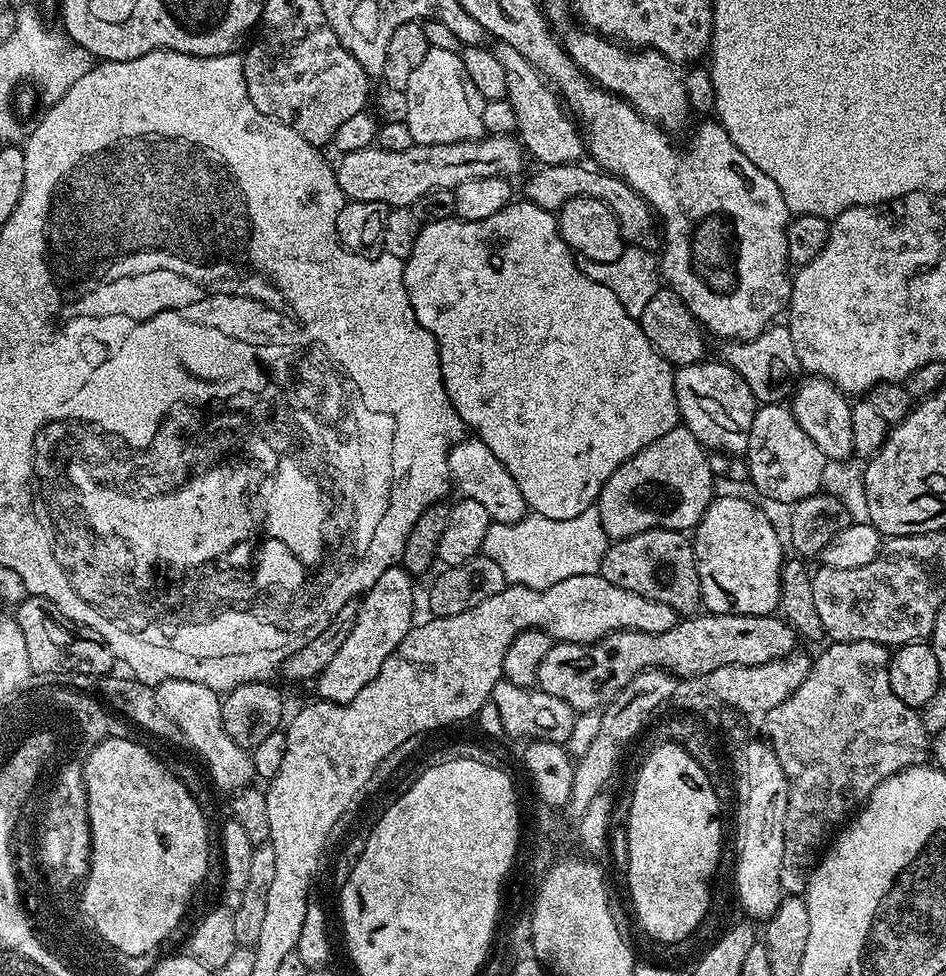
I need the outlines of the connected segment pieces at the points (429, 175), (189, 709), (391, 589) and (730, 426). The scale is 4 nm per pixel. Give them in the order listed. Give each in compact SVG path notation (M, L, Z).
M485 135L479 140L450 142L449 144L413 144L410 150L382 150L378 147L345 152L335 165L336 181L349 201L382 202L389 209L406 208L430 190L455 190L470 179L502 176L516 178L524 168L526 149L515 135Z
M166 680L166 690L162 690L162 700L158 700L158 706L176 723L181 737L185 741L188 739L189 746L208 763L206 772L211 783L219 791L221 788L227 794L235 794L253 783L256 771L252 765L251 751L238 746L238 742L234 742L222 726L221 699L221 693L210 686L202 686L202 682Z
M393 566L386 570L386 574L382 574L382 578L378 578L378 582L374 582L374 586L368 588L360 600L360 609L346 642L342 642L338 654L334 654L330 664L314 681L314 687L320 691L319 699L329 700L332 704L348 704L354 698L358 698L360 691L366 686L370 686L370 682L374 682L374 678L378 678L378 670L382 670L382 662L386 662L386 658L390 658L390 654L398 646L398 642L402 642L402 638L406 638L408 631L414 627L412 583L414 583L413 577L404 567Z
M705 358L698 364L676 368L672 381L683 427L698 438L704 449L713 453L747 453L750 422L754 422L758 401L750 386L746 386L744 379L729 364L715 364L711 358Z

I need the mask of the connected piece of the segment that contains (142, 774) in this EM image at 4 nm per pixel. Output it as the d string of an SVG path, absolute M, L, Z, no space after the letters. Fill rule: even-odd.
M110 737L101 741L93 749L84 764L84 785L88 793L88 821L91 824L91 860L88 864L88 873L83 881L82 905L83 912L93 928L96 929L110 947L116 947L128 955L144 954L161 947L160 943L175 930L184 916L184 911L190 908L193 892L201 887L203 876L210 863L208 856L208 822L209 817L199 808L197 797L192 796L190 790L183 784L181 777L168 768L148 748L139 744L139 739Z

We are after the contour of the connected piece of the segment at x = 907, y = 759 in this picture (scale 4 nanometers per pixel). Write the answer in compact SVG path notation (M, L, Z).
M832 642L827 646L829 648L820 657L812 660L812 668L802 686L798 686L786 702L762 716L763 739L771 744L774 754L778 754L778 762L782 762L788 779L784 853L778 878L781 893L789 896L807 893L808 877L830 837L882 781L907 768L927 765L930 760L930 734L924 728L921 713L906 706L890 686L889 649L878 642Z

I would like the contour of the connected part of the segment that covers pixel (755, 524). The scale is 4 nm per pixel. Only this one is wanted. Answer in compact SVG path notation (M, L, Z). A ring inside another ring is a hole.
M717 495L694 529L694 547L700 579L700 599L709 613L718 616L770 616L779 609L780 569L786 559L785 545L782 543L781 533L780 536L776 533L771 518L758 505L751 504L740 496Z

